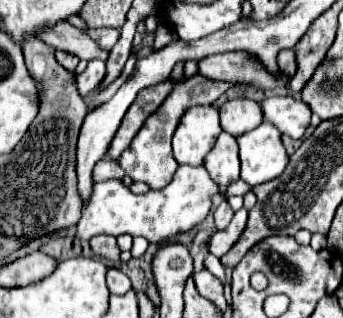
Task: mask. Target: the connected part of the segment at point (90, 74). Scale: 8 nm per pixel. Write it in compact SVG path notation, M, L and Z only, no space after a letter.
M91 60L85 68L85 72L77 74L75 76L75 82L77 82L77 92L85 98L87 94L95 92L101 82L105 78L105 62L103 60Z

